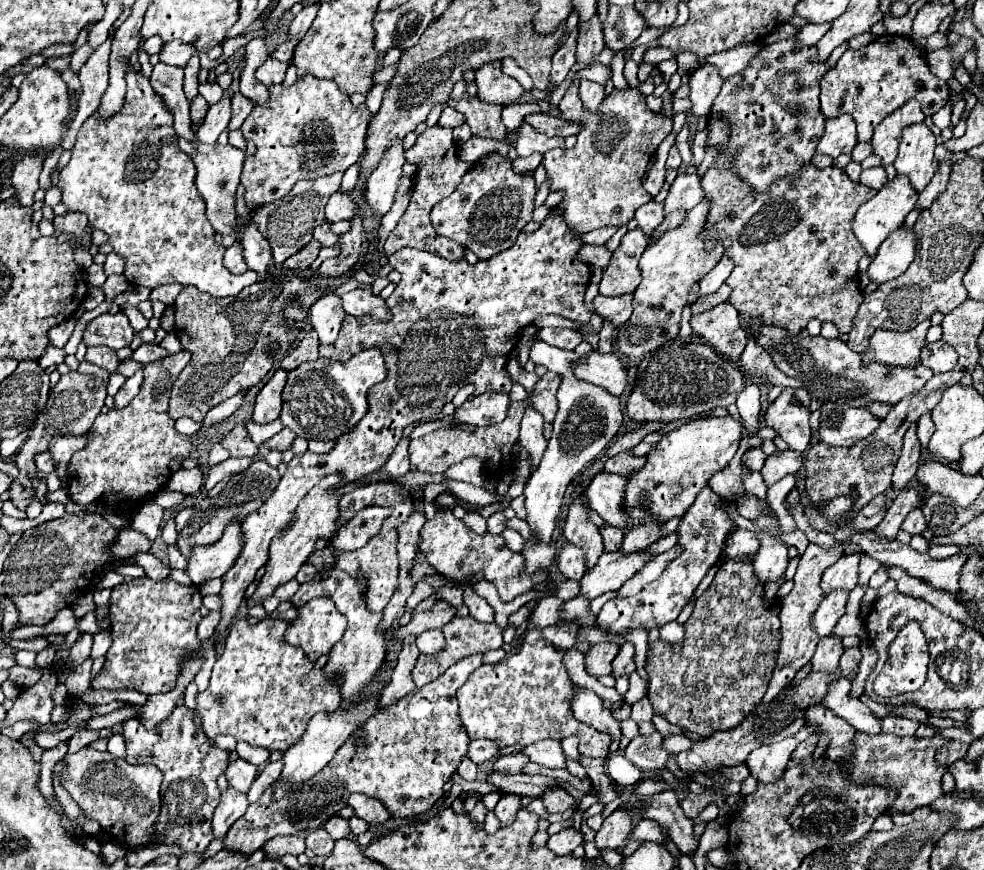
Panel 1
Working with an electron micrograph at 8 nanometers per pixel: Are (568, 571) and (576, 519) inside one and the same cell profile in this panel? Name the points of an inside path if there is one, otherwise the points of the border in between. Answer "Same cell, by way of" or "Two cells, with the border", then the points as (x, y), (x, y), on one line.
Two cells, with the border (566, 542), (573, 544), (574, 546), (580, 547), (586, 553), (587, 567), (589, 569)

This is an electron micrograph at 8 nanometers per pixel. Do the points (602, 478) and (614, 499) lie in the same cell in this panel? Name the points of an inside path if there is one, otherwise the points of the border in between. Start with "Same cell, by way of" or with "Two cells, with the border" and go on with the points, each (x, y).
Same cell, by way of (613, 489)

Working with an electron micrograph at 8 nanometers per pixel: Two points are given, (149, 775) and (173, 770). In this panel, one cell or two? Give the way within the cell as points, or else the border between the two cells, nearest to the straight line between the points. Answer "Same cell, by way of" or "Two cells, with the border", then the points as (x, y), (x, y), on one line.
Two cells, with the border (126, 759), (131, 765), (153, 764), (163, 775), (161, 785), (162, 807), (155, 825), (156, 832), (160, 833), (161, 837), (163, 837), (163, 843)

